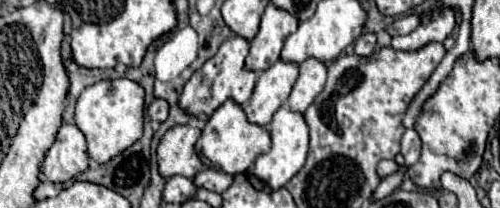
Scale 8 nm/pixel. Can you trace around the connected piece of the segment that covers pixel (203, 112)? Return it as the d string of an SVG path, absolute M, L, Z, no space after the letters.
M231 37L227 41L221 43L219 51L199 69L193 73L193 77L185 83L183 87L183 93L179 97L179 105L191 113L191 115L197 115L201 119L209 119L211 113L221 105L225 103L229 97L233 101L237 101L239 105L243 105L251 93L253 93L253 87L255 87L255 81L257 81L257 75L249 69L245 69L245 57L249 55L249 41L243 39L243 37Z

